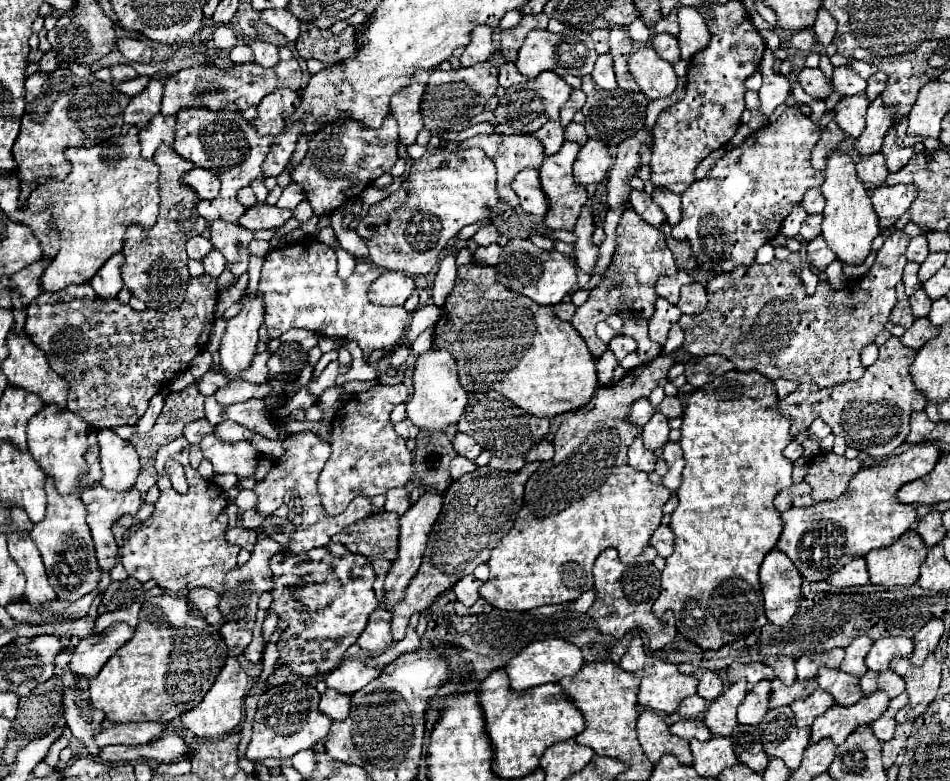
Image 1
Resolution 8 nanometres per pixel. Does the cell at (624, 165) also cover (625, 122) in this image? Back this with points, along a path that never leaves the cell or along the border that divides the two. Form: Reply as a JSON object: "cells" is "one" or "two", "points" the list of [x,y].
{"cells":"two","points":[[614,152],[616,148],[623,141],[625,141],[625,139],[632,137],[632,134],[637,134],[640,130],[644,129]]}

